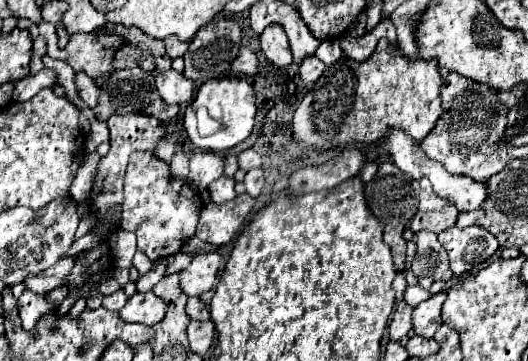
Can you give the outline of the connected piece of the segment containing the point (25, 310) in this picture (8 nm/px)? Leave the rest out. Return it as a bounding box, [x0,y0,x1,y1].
[18,291,56,333]

